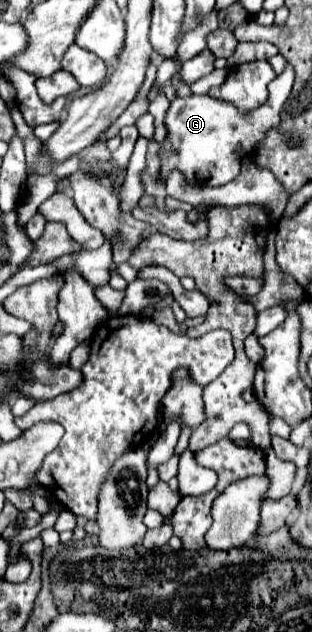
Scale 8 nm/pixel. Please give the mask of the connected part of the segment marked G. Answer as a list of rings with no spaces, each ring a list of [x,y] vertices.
[[[287,64],[285,70],[269,84],[269,100],[251,112],[239,112],[231,102],[211,96],[191,94],[187,98],[175,98],[165,114],[167,138],[159,150],[159,180],[165,182],[171,170],[179,170],[189,186],[223,186],[237,178],[241,170],[241,154],[255,152],[267,132],[279,126],[281,108],[291,94],[293,78],[293,66]]]

